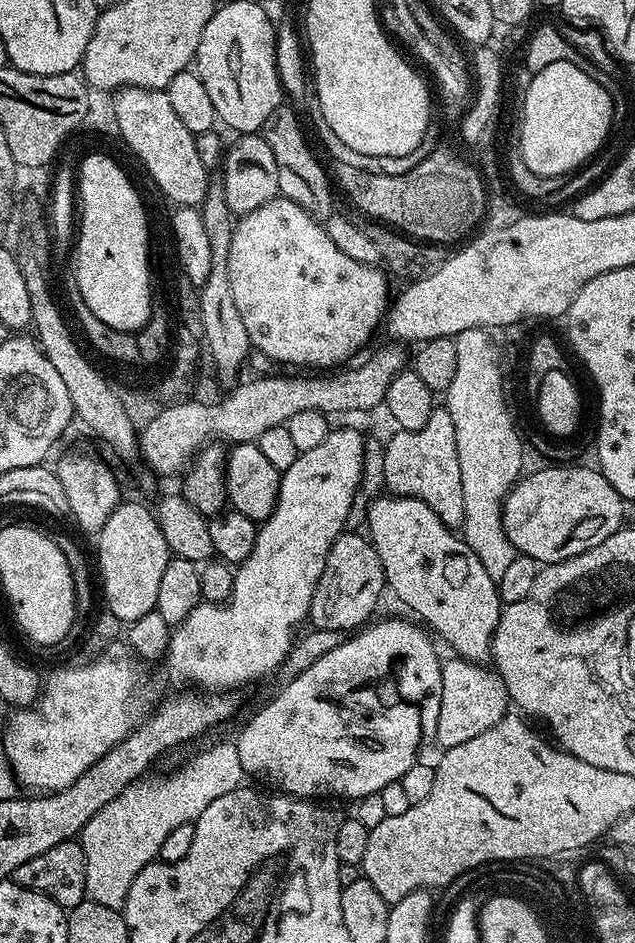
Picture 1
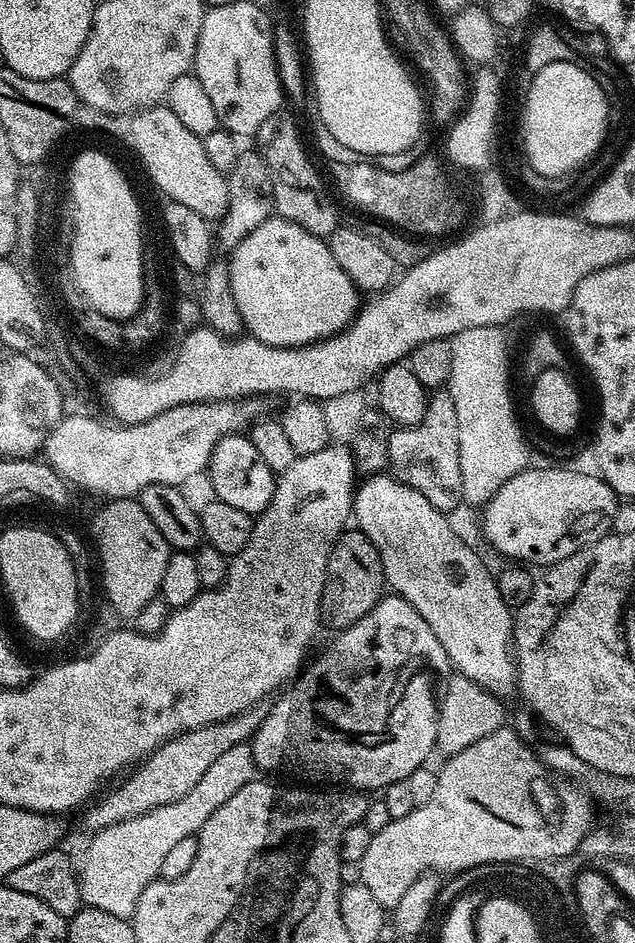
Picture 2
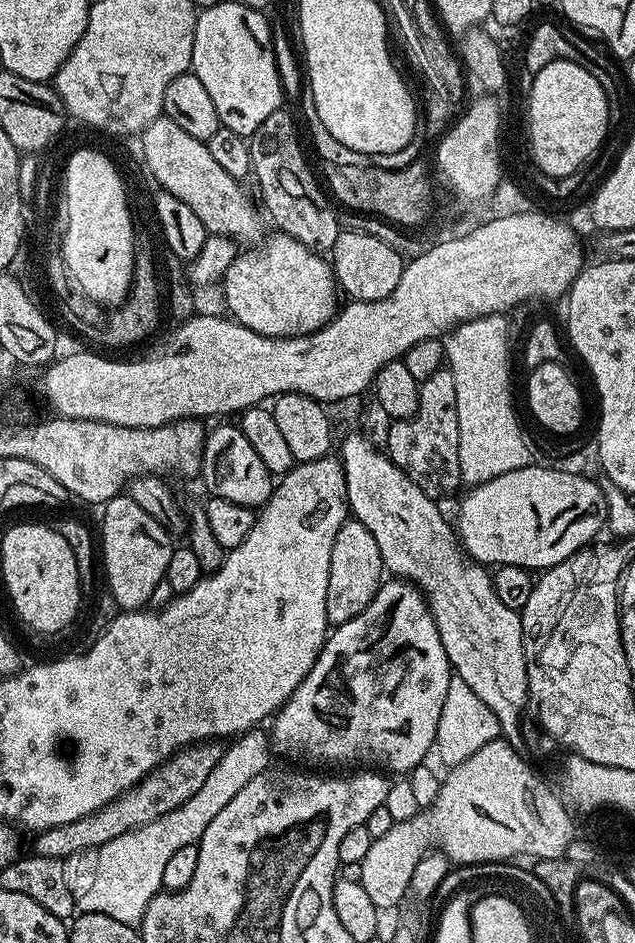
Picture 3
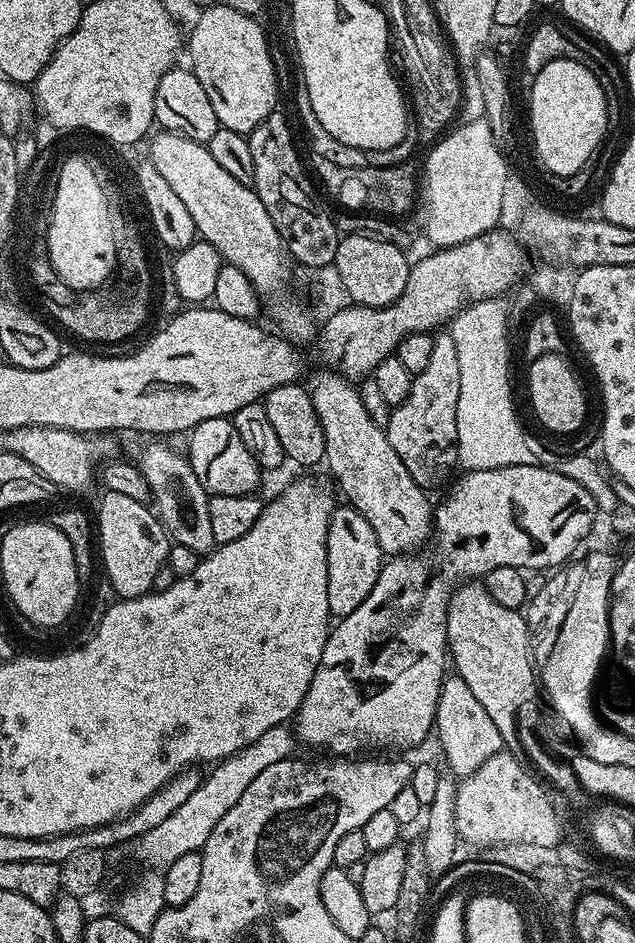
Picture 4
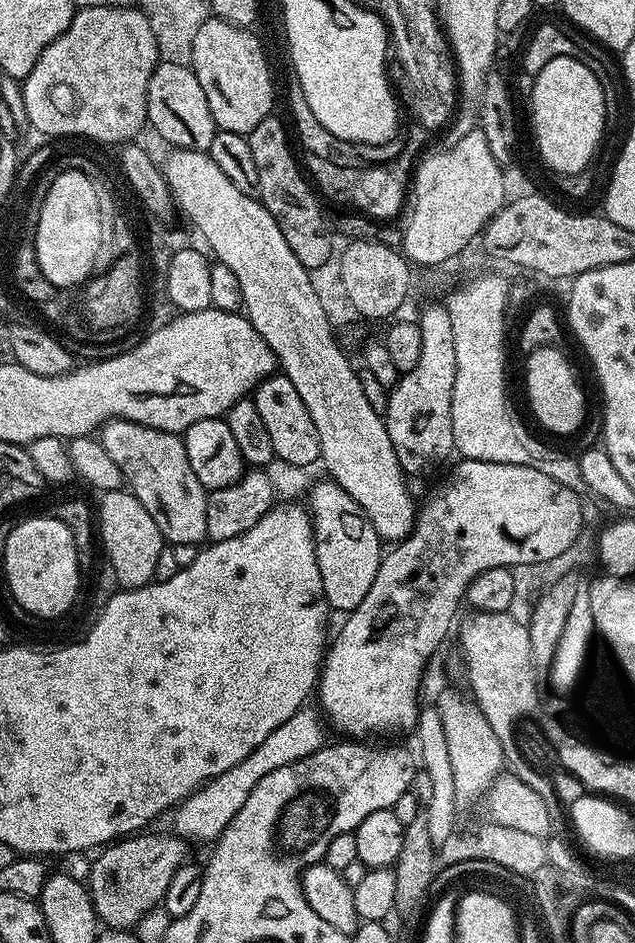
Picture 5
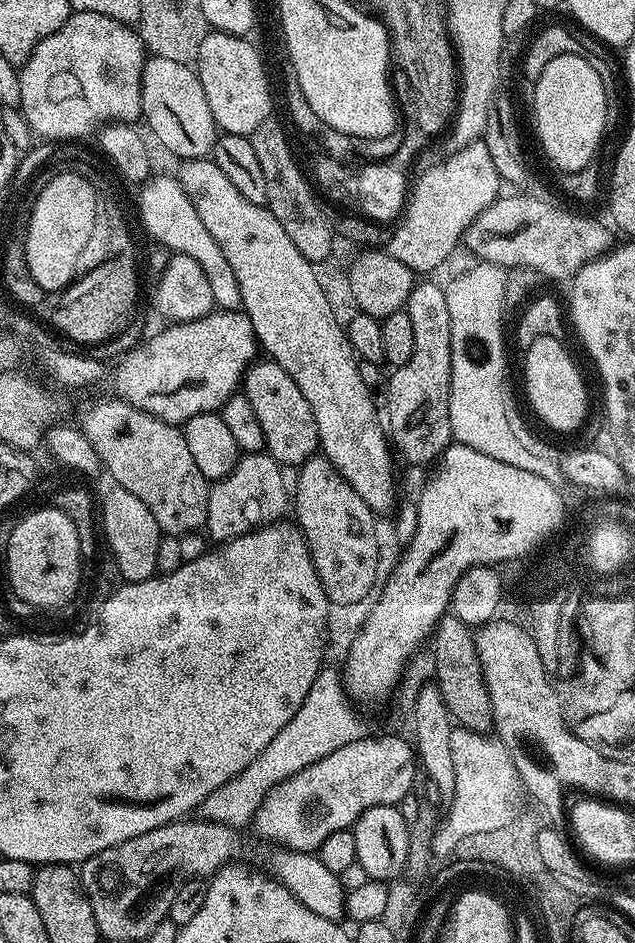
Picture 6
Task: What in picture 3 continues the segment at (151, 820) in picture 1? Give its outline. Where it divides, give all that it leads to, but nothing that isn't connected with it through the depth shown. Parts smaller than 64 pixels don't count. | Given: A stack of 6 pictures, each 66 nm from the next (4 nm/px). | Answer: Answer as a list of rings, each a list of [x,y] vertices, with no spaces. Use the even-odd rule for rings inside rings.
[[[263,727],[243,733],[225,747],[218,766],[214,766],[214,774],[206,778],[206,786],[202,786],[190,802],[146,826],[110,838],[110,842],[99,848],[95,883],[78,900],[79,911],[106,914],[106,918],[114,918],[117,922],[139,925],[146,906],[150,906],[152,899],[162,891],[166,861],[177,850],[182,850],[182,846],[199,845],[206,826],[210,826],[210,821],[234,799],[234,794],[238,794],[250,778],[269,771],[268,752],[270,756],[270,736]]]

